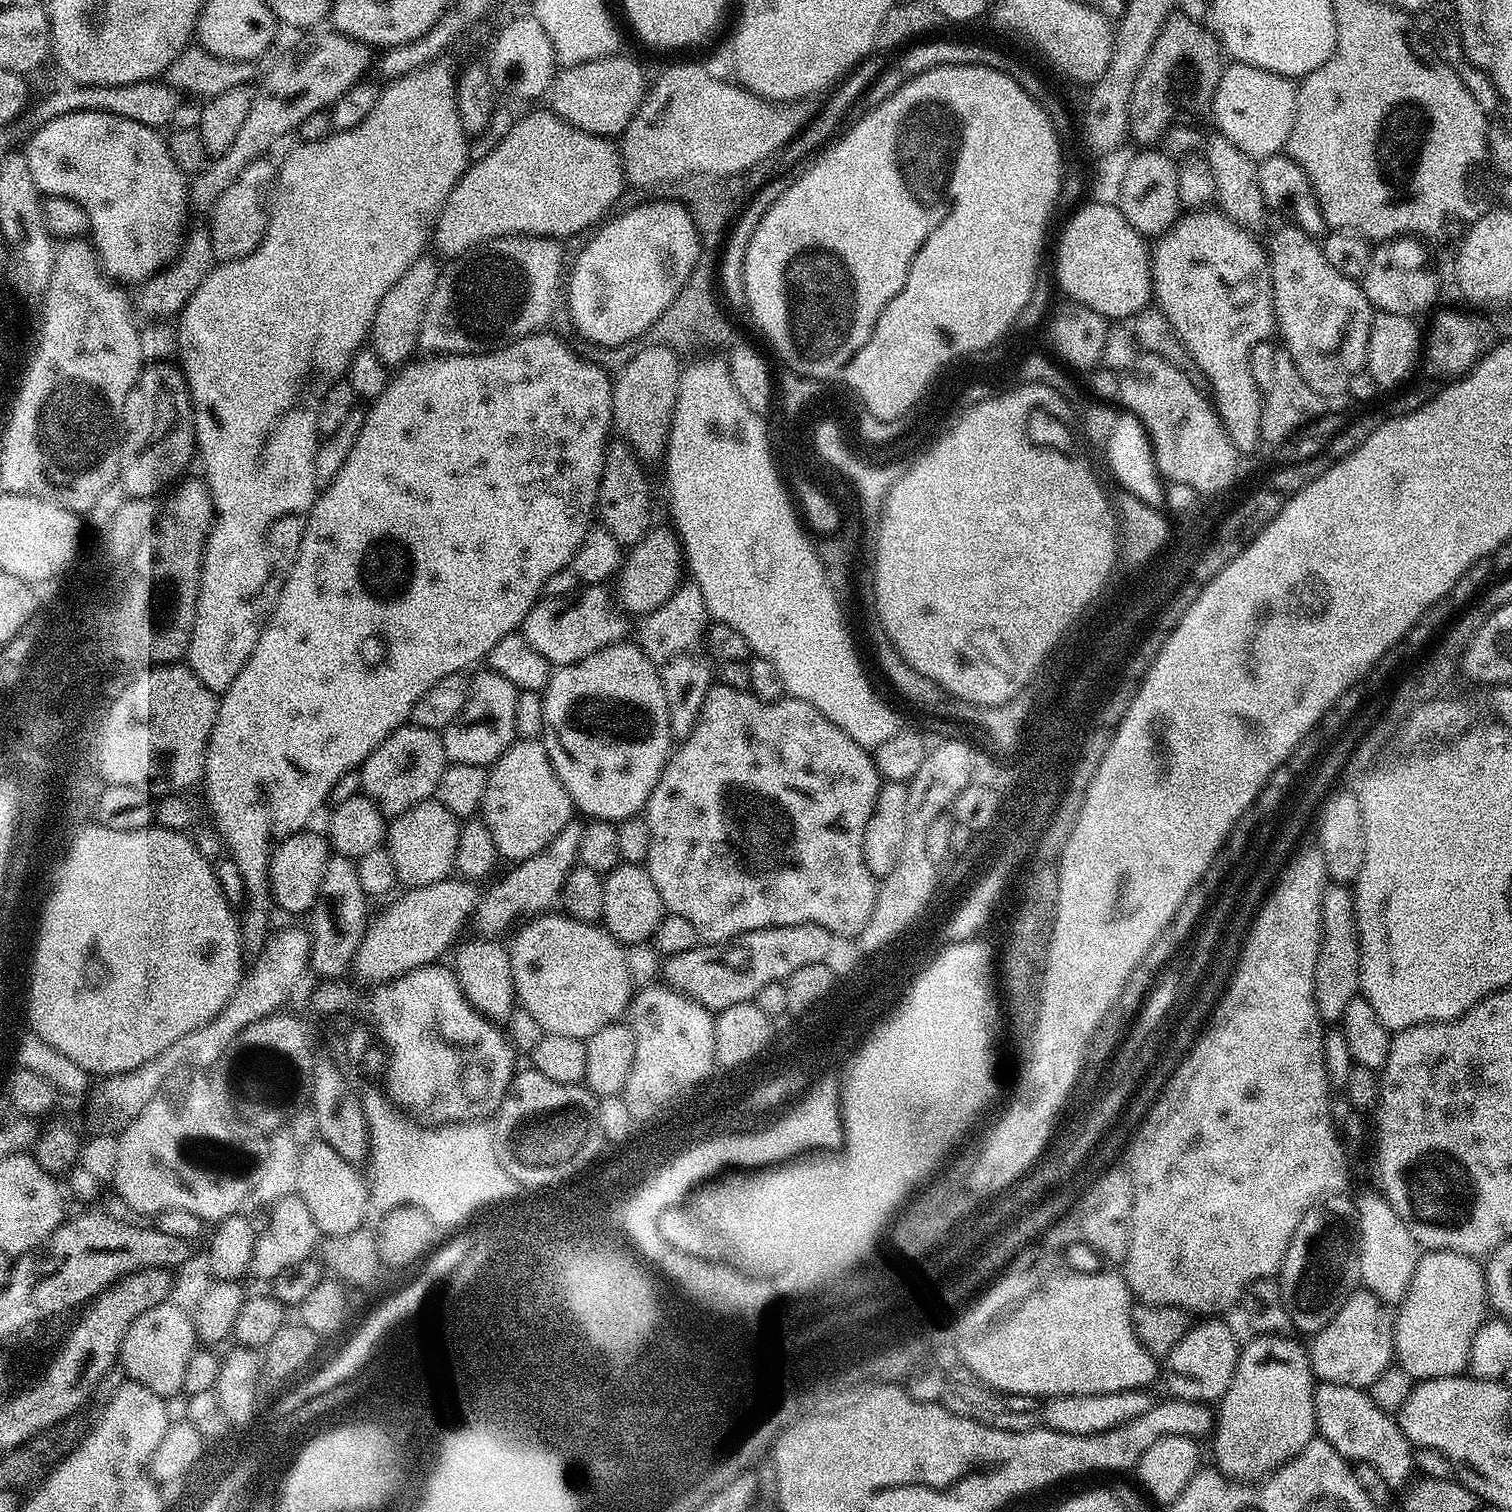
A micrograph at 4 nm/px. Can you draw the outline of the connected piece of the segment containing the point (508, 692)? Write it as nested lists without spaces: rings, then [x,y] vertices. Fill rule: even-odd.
[[[483,671],[470,680],[468,701],[462,714],[442,732],[445,757],[454,764],[491,766],[517,739],[514,710],[518,689],[506,682],[502,674]]]

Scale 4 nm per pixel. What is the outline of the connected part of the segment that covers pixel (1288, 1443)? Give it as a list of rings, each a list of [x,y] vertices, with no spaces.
[[[1256,1334],[1251,1338],[1252,1341],[1248,1345],[1239,1349],[1236,1357],[1236,1369],[1234,1370],[1234,1378],[1230,1382],[1230,1386],[1226,1390],[1226,1394],[1221,1396],[1218,1401],[1218,1411],[1214,1416],[1214,1431],[1210,1437],[1212,1443],[1212,1456],[1216,1459],[1215,1467],[1223,1472],[1229,1480],[1233,1482],[1260,1482],[1272,1475],[1277,1468],[1292,1460],[1298,1453],[1307,1446],[1317,1435],[1318,1429],[1316,1426],[1316,1411],[1314,1410],[1314,1377],[1312,1374],[1312,1362],[1310,1352],[1307,1347],[1304,1348],[1296,1340],[1291,1340],[1291,1335],[1288,1334]]]

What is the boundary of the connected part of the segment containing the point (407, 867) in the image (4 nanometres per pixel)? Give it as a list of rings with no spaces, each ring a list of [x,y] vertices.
[[[434,798],[423,800],[388,824],[386,847],[394,858],[396,879],[405,889],[430,886],[430,882],[442,882],[453,875],[460,841],[461,821],[446,806]]]

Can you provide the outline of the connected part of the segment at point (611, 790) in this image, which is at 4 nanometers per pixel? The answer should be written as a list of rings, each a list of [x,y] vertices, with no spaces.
[[[621,642],[611,644],[594,654],[590,658],[582,658],[582,662],[574,662],[567,666],[560,666],[553,671],[552,677],[548,679],[548,687],[544,689],[544,730],[542,733],[542,743],[548,752],[550,762],[566,790],[570,794],[573,805],[580,808],[592,820],[607,820],[609,822],[619,822],[628,820],[631,816],[643,813],[654,786],[658,786],[658,778],[662,770],[667,766],[670,757],[674,752],[674,737],[670,730],[670,714],[668,713],[668,702],[666,694],[662,690],[662,682],[646,654],[636,642]]]

